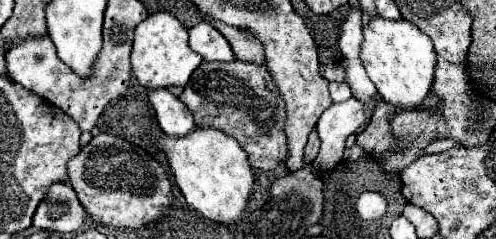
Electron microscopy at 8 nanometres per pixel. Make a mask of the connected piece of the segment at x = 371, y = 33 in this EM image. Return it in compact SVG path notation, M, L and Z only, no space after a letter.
M376 19L364 27L364 43L360 59L368 71L368 77L376 85L382 99L404 111L420 109L434 85L436 51L428 35L416 29L406 19L386 21Z

